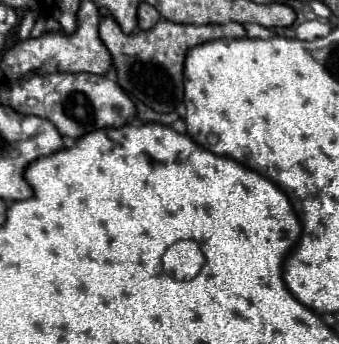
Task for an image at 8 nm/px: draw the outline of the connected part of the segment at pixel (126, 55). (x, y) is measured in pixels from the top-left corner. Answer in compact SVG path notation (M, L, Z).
M102 17L98 27L100 39L112 55L112 65L118 75L118 85L150 109L158 113L170 113L178 103L182 103L184 85L182 85L182 69L186 51L194 45L212 41L212 39L234 39L246 37L246 31L240 23L226 25L184 25L172 23L168 19L160 19L152 29L138 31L132 35L124 35L118 23L112 17Z

